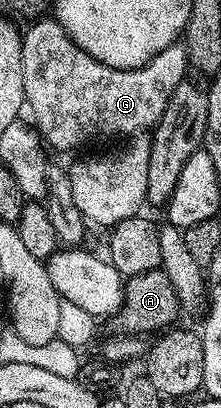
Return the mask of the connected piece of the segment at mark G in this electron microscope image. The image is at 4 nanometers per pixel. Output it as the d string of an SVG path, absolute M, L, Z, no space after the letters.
M39 17L33 20L32 27L34 27L34 47L27 46L24 51L25 106L34 114L33 126L42 136L45 146L50 149L55 147L58 151L74 151L85 141L86 131L90 135L129 137L153 128L172 97L172 89L176 89L176 85L187 78L186 45L182 41L168 45L168 49L156 53L156 57L152 57L142 67L126 68L121 71L96 61L96 57L80 49L80 45L53 17Z

